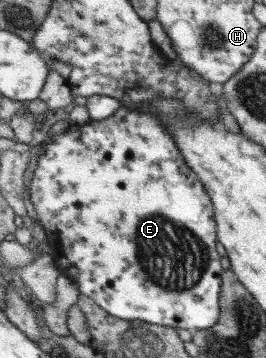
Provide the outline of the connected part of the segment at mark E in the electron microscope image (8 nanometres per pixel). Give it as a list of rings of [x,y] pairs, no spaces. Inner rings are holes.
[[[123,107],[108,119],[94,119],[82,125],[71,125],[63,134],[57,134],[44,147],[39,156],[37,168],[33,171],[30,182],[30,200],[37,213],[38,221],[44,227],[46,240],[54,253],[54,259],[69,278],[72,278],[84,296],[90,297],[110,316],[122,320],[136,321],[145,324],[166,325],[190,331],[202,331],[218,325],[222,317],[221,309],[221,275],[225,271],[220,263],[220,253],[216,249],[219,237],[215,207],[198,174],[186,163],[179,153],[179,147],[173,135],[165,128],[165,123],[158,114],[144,113],[136,109]]]

